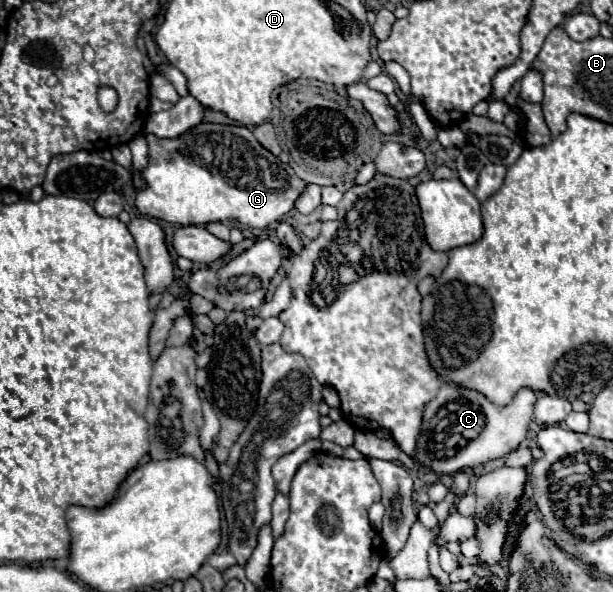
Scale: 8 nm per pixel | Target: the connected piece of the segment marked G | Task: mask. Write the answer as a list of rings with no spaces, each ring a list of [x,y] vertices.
[[[201,123],[177,139],[161,139],[153,133],[147,135],[149,143],[149,165],[143,171],[147,189],[137,191],[137,209],[143,215],[165,219],[177,225],[207,225],[213,221],[235,219],[249,227],[267,227],[281,221],[285,213],[295,207],[297,197],[305,189],[305,181],[295,175],[291,165],[281,163],[269,153],[255,135],[243,125],[215,125]]]

